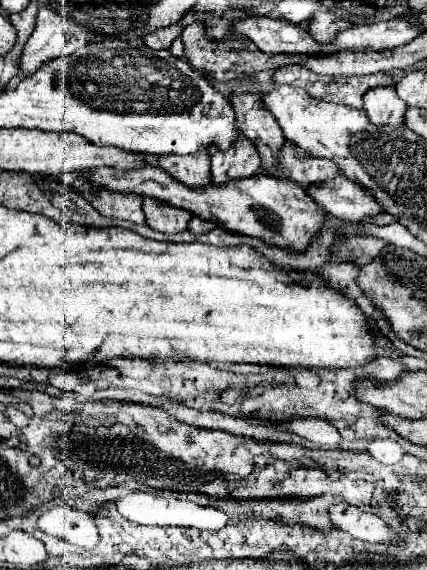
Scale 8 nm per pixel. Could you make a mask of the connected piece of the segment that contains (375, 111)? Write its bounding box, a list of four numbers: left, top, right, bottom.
[363,86,405,126]

